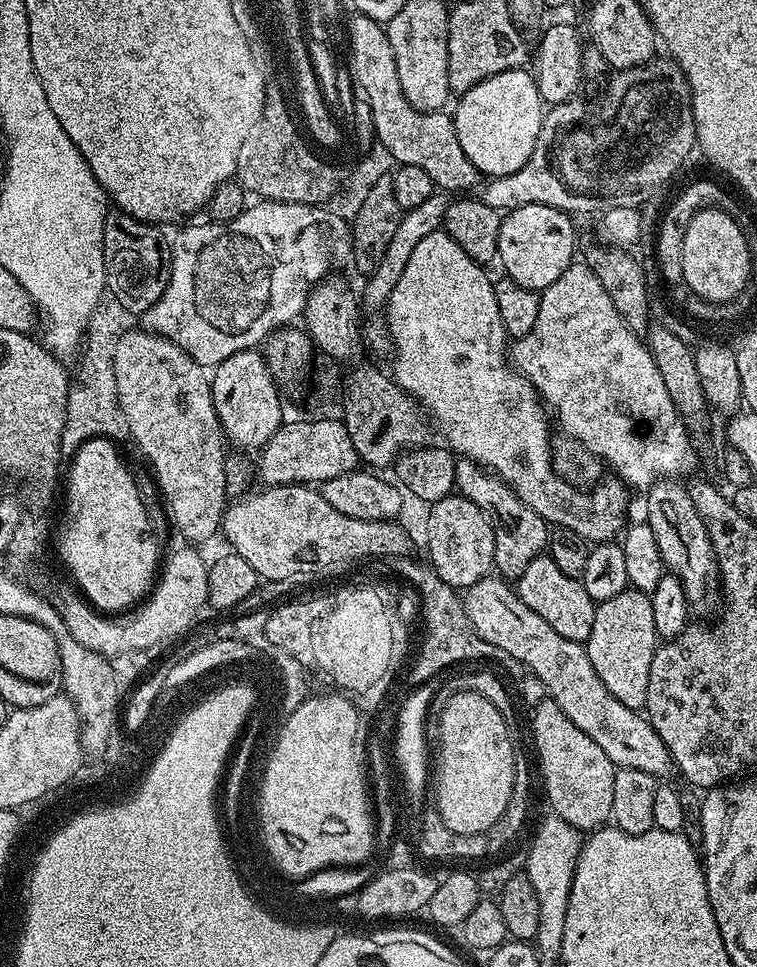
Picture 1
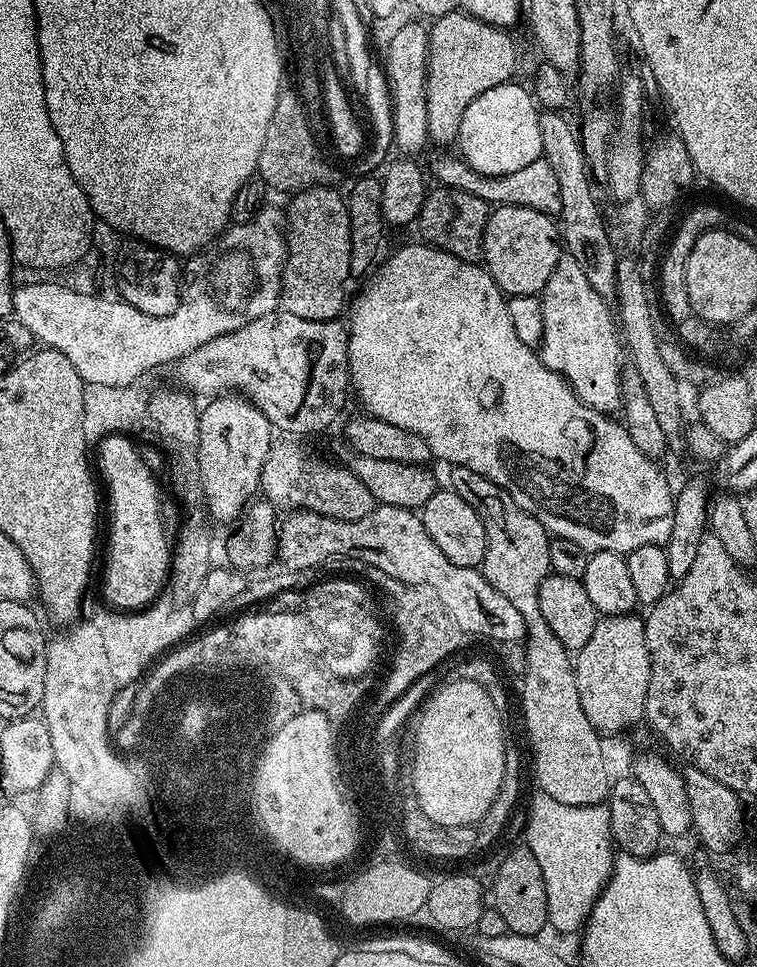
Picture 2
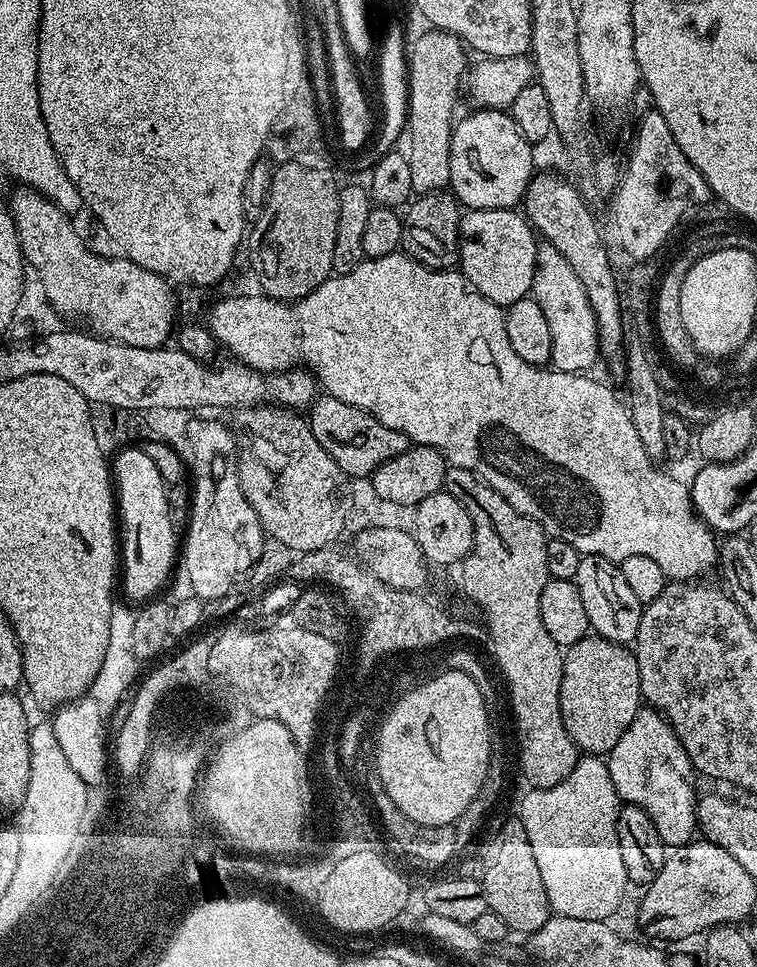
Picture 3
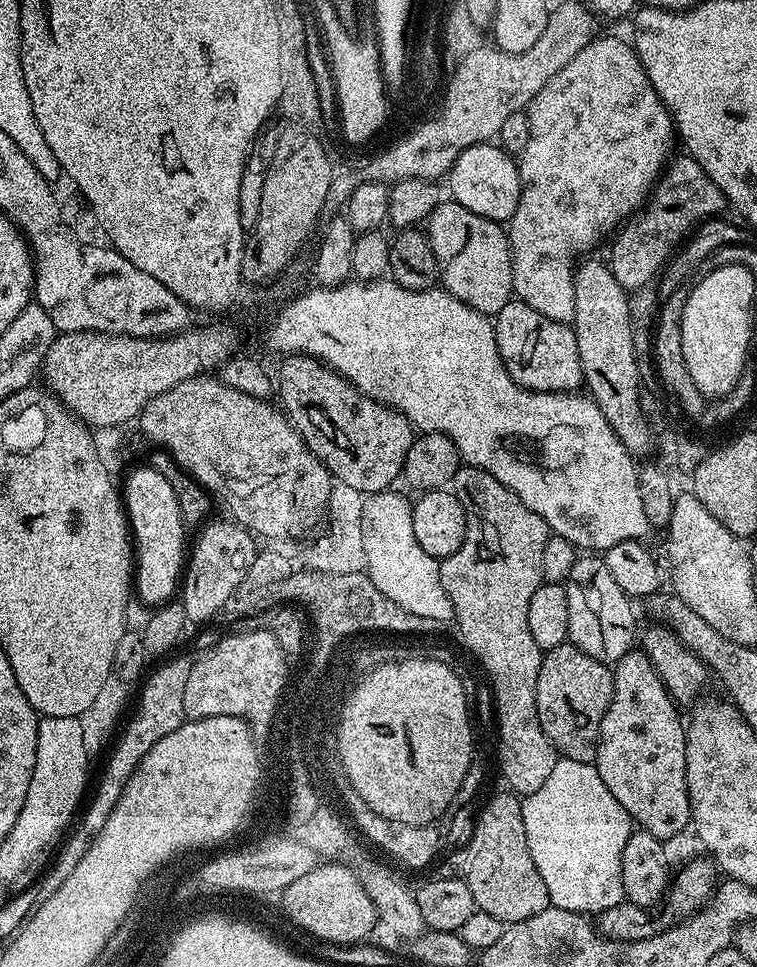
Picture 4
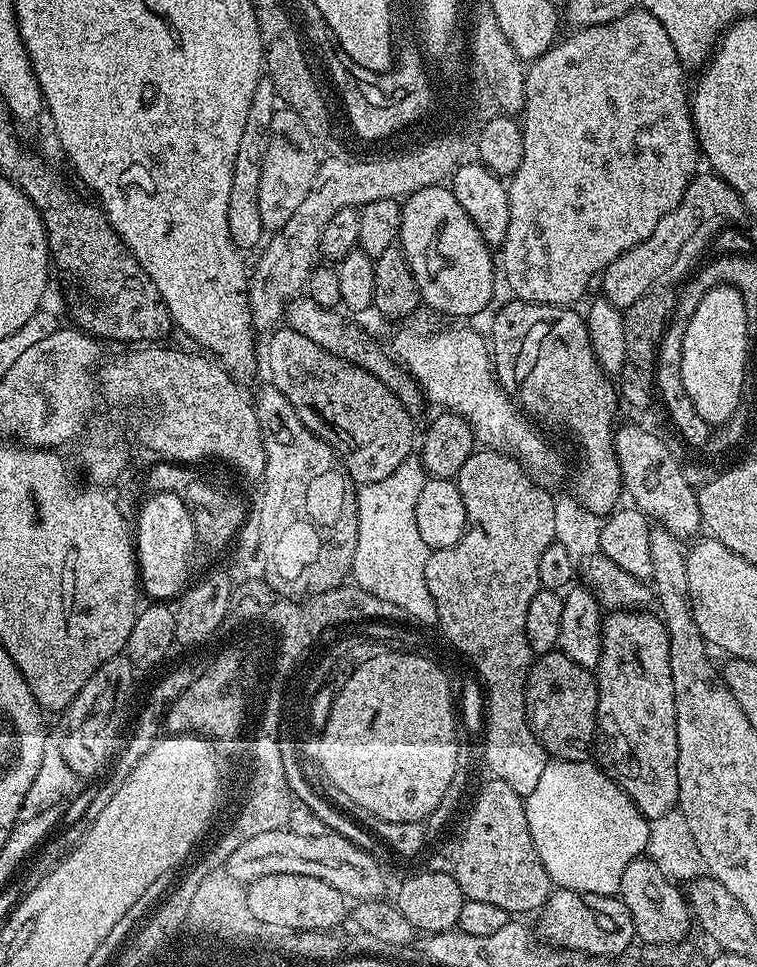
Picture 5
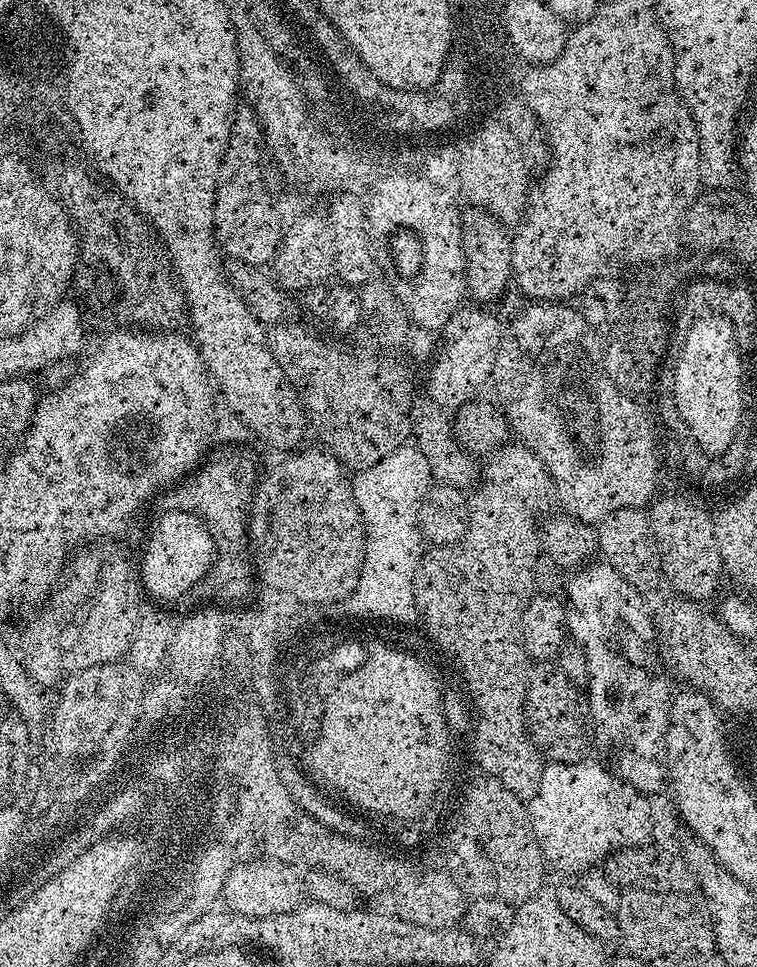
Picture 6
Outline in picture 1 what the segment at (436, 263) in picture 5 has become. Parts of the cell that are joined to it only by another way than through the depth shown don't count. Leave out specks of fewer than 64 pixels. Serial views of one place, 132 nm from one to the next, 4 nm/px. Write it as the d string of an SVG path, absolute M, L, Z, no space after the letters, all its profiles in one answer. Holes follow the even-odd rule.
M541 204L511 209L501 219L498 230L498 264L504 267L503 275L538 293L562 278L562 270L569 268L578 256L578 235L572 220L569 213Z

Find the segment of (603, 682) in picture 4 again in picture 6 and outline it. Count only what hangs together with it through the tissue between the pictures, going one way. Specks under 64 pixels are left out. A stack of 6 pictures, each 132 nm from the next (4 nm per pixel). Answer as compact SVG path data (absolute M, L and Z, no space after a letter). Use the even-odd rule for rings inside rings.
M540 662L528 673L528 685L526 686L526 698L524 699L524 724L528 727L528 736L536 744L545 761L553 764L579 764L594 744L592 731L592 715L590 714L590 702L585 689L574 686L566 674L562 674L559 663Z

